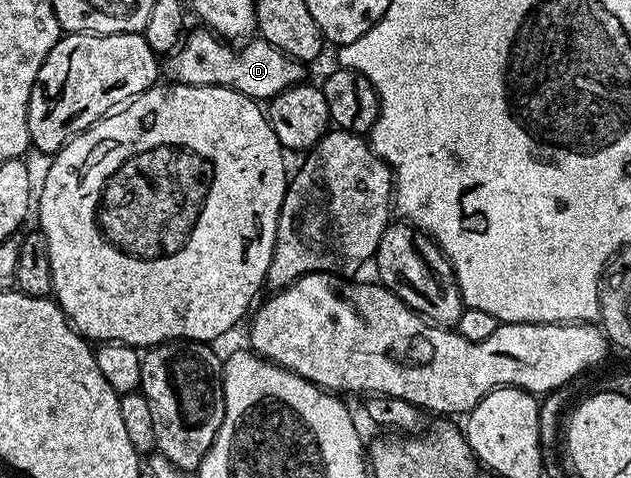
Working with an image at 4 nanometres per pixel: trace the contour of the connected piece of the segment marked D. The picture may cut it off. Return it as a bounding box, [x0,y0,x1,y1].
[166,30,305,102]

